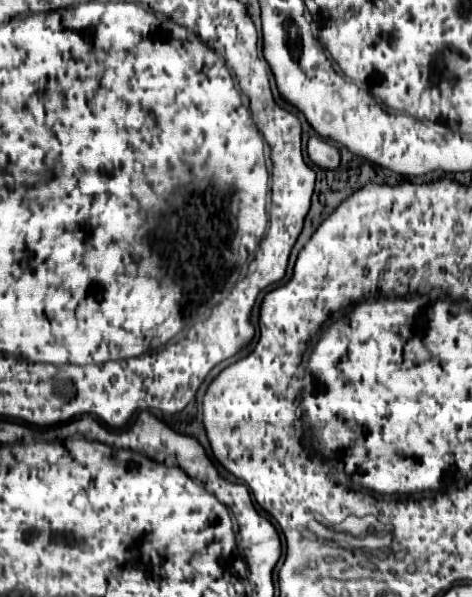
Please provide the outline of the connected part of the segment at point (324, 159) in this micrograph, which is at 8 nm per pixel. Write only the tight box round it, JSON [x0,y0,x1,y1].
[307,135,341,169]

